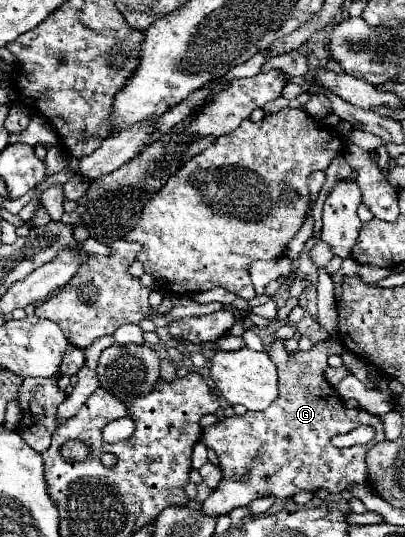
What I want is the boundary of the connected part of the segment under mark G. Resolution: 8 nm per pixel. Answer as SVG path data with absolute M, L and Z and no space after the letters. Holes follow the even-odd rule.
M328 338L324 342L318 342L308 352L302 352L302 350L288 352L284 346L284 340L274 340L266 352L278 368L278 388L280 388L278 398L262 412L246 412L244 416L224 418L212 426L206 426L204 436L200 438L200 442L204 442L208 448L212 448L216 452L216 456L220 460L220 468L222 468L222 480L220 480L218 488L214 488L210 492L210 496L200 506L208 514L228 514L232 508L246 506L252 500L262 498L262 496L288 500L302 490L306 490L306 492L326 490L330 494L338 494L352 484L364 484L364 482L368 482L366 454L372 446L386 440L384 424L382 424L380 416L376 416L364 408L346 408L340 394L326 380L328 356L346 352L346 348L338 340ZM362 424L370 424L378 432L378 436L370 444L352 446L352 448L334 448L330 444L332 436L346 434Z

